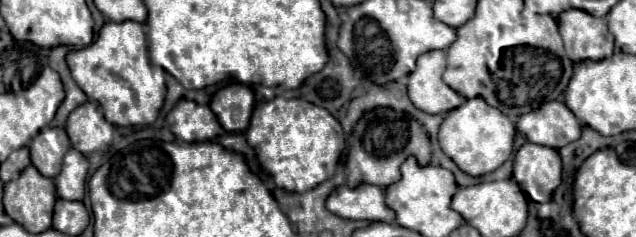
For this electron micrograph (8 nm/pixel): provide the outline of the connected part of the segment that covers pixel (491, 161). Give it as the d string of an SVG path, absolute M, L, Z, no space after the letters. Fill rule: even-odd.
M474 97L464 101L460 107L446 113L444 123L440 125L438 141L442 151L468 175L482 177L498 169L514 149L514 123L496 107L490 107L484 99Z

